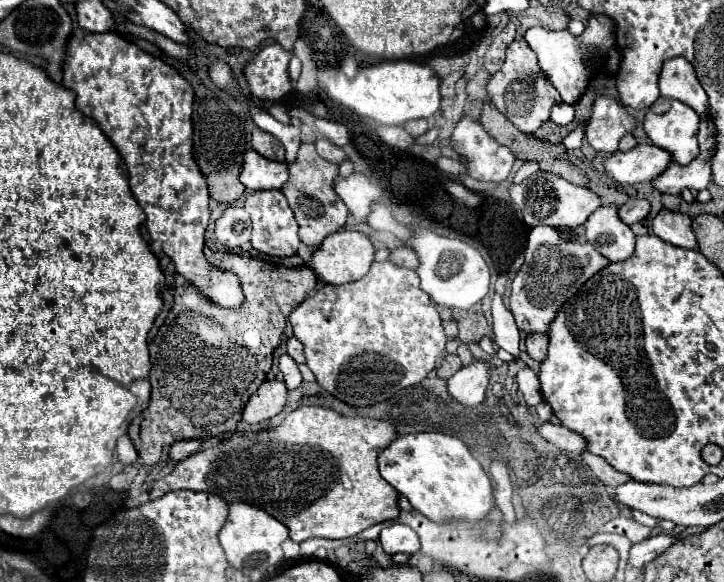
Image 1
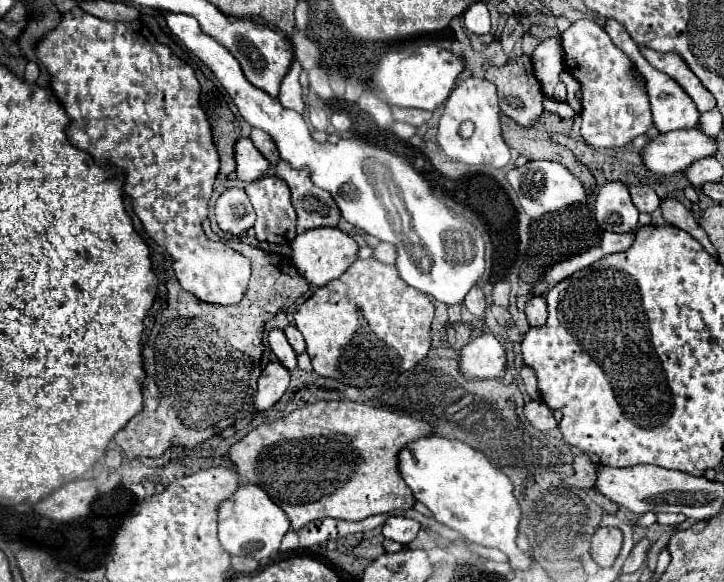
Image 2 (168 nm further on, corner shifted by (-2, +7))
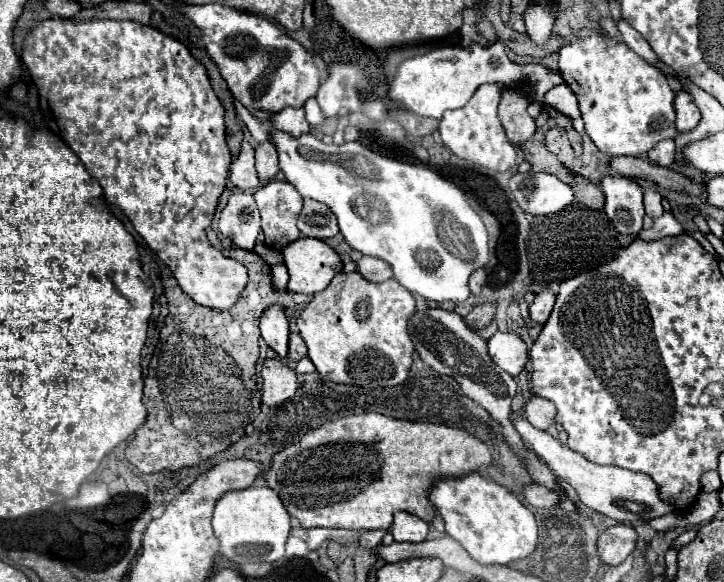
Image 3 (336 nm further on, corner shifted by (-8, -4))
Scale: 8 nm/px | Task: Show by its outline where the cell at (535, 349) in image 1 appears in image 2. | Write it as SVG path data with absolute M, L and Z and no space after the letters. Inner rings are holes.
M532 295L526 301L524 313L526 313L526 319L528 319L530 325L544 325L546 323L546 317L548 317L546 299L544 297L538 297L538 295Z

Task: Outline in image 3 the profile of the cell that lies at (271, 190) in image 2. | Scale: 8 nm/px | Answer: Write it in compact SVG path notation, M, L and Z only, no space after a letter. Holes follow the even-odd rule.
M272 180L258 188L254 198L262 216L266 246L272 250L282 250L300 238L296 220L302 210L302 196L296 188L292 188L292 184Z

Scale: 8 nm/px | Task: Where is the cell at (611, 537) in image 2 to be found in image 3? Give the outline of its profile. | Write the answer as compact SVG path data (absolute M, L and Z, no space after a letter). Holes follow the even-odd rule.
M612 526L598 538L598 556L606 566L622 564L636 548L636 530L630 526Z

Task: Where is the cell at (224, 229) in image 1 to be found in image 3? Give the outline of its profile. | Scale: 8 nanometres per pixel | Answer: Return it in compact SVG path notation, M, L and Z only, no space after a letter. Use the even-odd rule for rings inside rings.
M246 192L232 194L220 214L218 228L238 248L252 250L260 234L260 214L252 194Z

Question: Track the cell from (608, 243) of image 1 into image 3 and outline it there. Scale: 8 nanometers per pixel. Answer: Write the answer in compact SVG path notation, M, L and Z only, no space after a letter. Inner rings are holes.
M606 176L600 186L606 196L604 212L608 214L616 232L632 236L638 234L642 230L644 218L642 206L644 190L628 178L612 178L612 176Z

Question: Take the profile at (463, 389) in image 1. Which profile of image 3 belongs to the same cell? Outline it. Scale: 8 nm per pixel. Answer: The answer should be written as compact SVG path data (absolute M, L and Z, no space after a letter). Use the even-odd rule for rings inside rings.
M496 332L488 340L488 354L492 356L492 362L510 376L518 376L528 360L526 346L514 332Z

